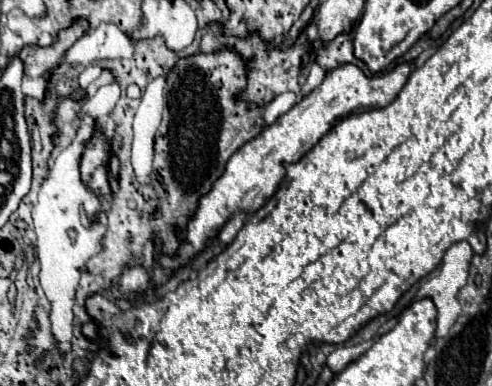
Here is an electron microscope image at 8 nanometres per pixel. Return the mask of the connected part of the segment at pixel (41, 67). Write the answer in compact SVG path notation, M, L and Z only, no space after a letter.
M75 21L71 29L65 29L59 33L59 37L53 45L49 45L49 47L41 47L41 45L23 47L19 57L25 63L25 73L33 75L33 77L47 75L57 65L57 61L63 57L63 53L85 33L85 29L87 29L85 21Z

